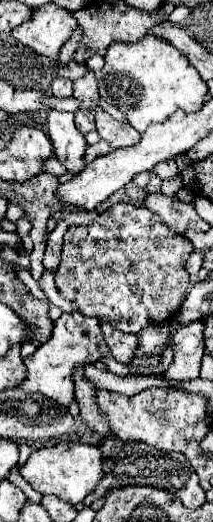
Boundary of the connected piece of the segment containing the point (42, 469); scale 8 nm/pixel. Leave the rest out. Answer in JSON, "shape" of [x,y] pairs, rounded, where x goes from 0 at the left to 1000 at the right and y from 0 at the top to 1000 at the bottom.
{"shape":[[[277,847],[258,854],[146,866],[127,889],[99,897],[99,912],[183,946],[258,946],[268,954],[352,969],[390,962],[390,954],[437,943],[484,916],[484,870],[465,854],[418,854],[390,847]]]}

